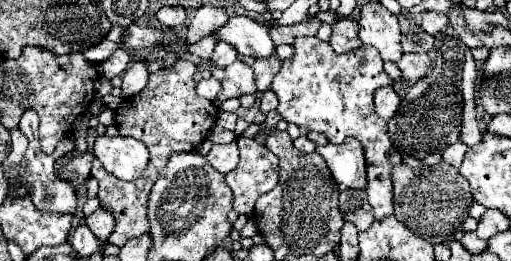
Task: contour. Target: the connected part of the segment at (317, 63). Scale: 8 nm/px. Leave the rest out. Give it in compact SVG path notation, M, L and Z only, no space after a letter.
M296 38L292 48L292 58L282 62L282 68L272 82L272 90L280 100L276 110L286 122L320 132L332 144L342 144L346 136L360 140L366 154L366 194L370 206L374 208L374 216L380 220L394 214L390 172L402 162L402 156L392 146L388 124L374 112L374 90L392 82L392 78L382 68L378 50L372 46L362 46L348 54L336 54L328 42L318 38Z

